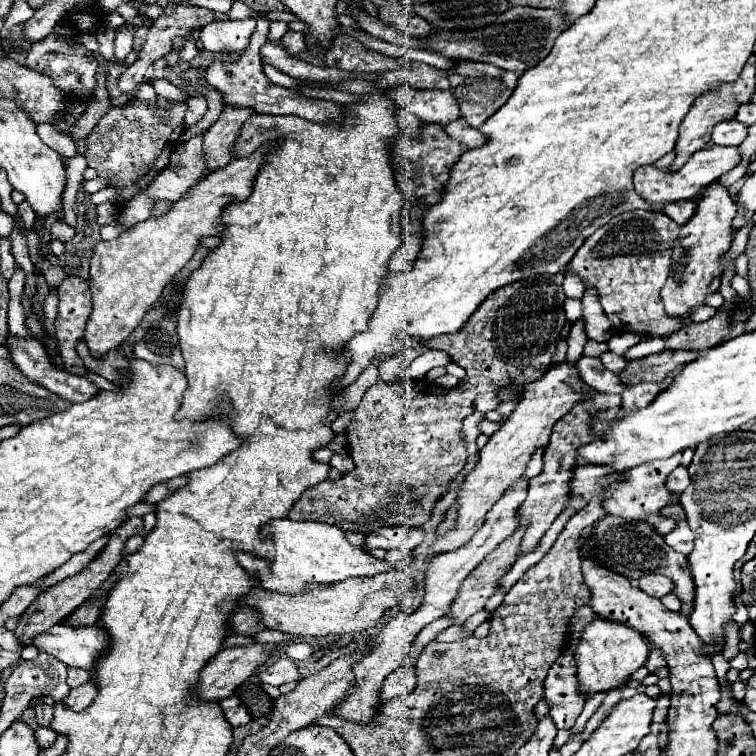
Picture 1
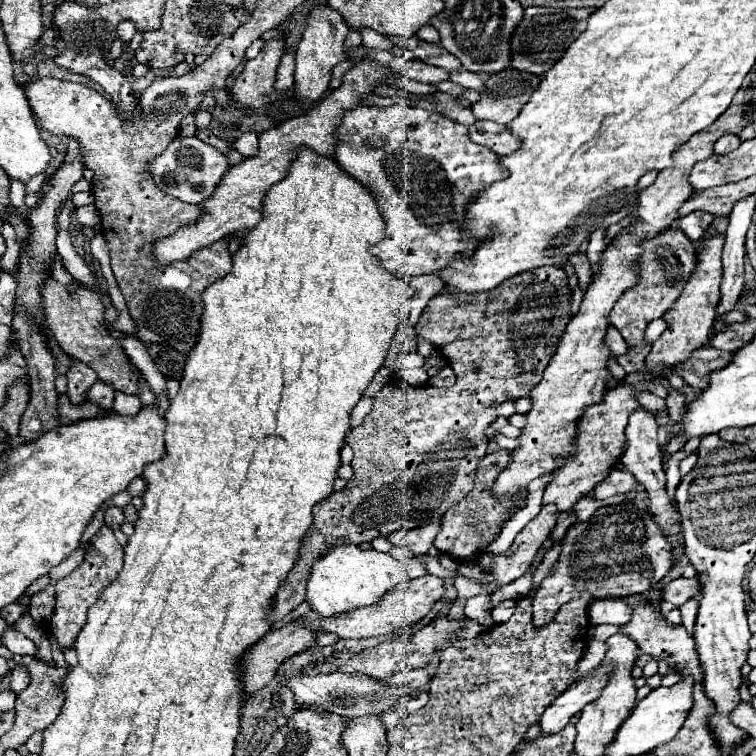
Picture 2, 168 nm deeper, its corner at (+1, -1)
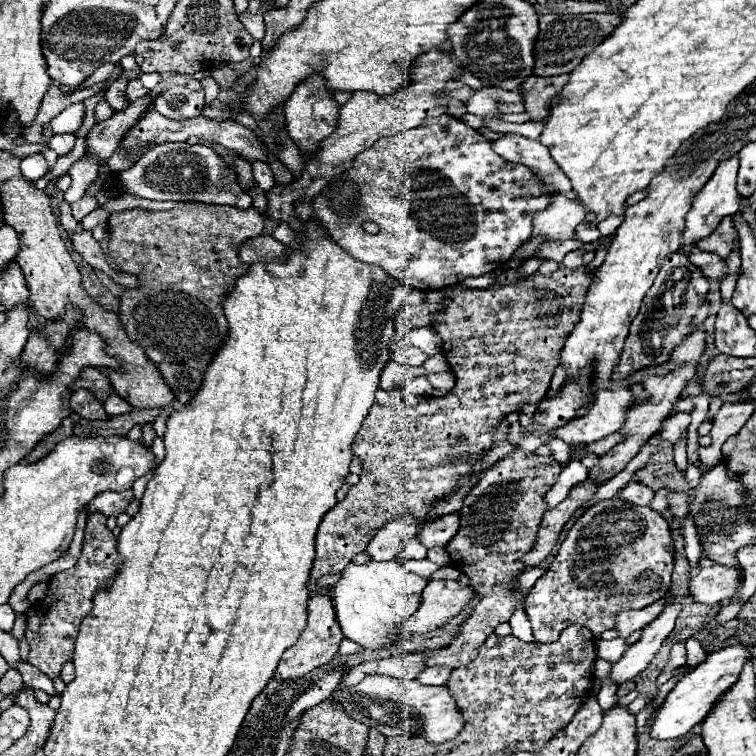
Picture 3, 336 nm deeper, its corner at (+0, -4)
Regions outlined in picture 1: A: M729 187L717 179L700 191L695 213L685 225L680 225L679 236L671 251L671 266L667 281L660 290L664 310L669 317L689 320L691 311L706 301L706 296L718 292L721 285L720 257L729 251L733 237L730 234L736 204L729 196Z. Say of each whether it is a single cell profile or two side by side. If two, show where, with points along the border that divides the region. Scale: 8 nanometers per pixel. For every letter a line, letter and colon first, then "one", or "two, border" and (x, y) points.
A: one

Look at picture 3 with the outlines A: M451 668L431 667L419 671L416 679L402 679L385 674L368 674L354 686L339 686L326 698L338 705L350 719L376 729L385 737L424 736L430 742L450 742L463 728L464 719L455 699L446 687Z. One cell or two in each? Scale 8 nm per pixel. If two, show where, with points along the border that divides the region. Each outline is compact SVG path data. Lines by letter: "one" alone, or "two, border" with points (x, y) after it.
A: two, border (416, 679), (423, 684), (445, 685)

